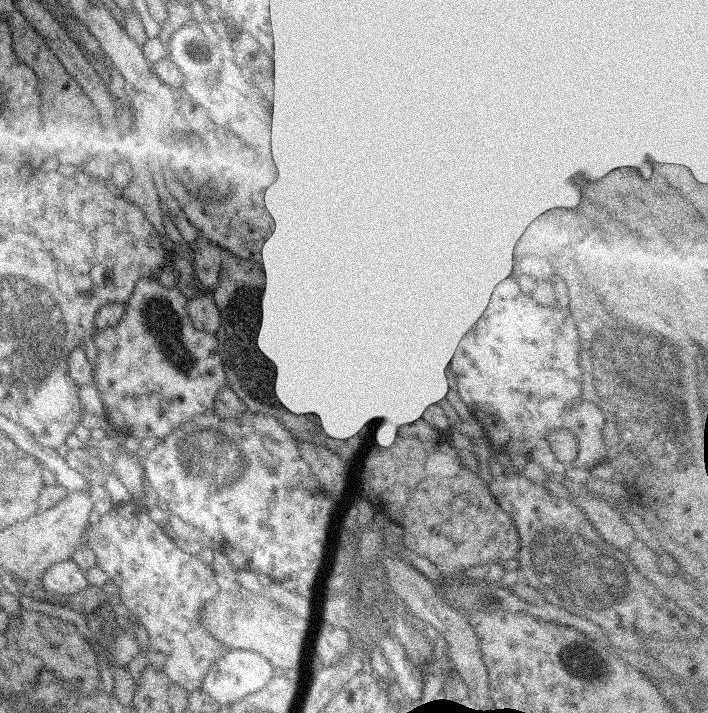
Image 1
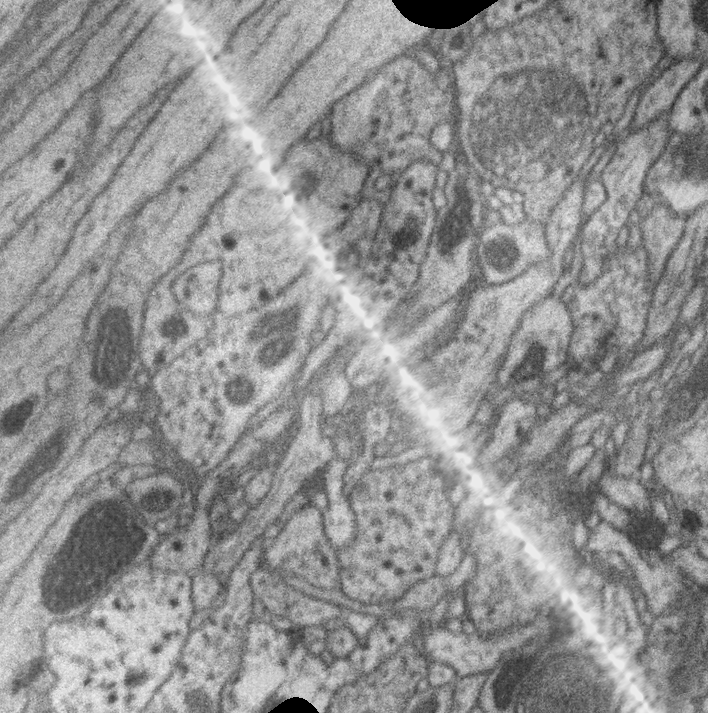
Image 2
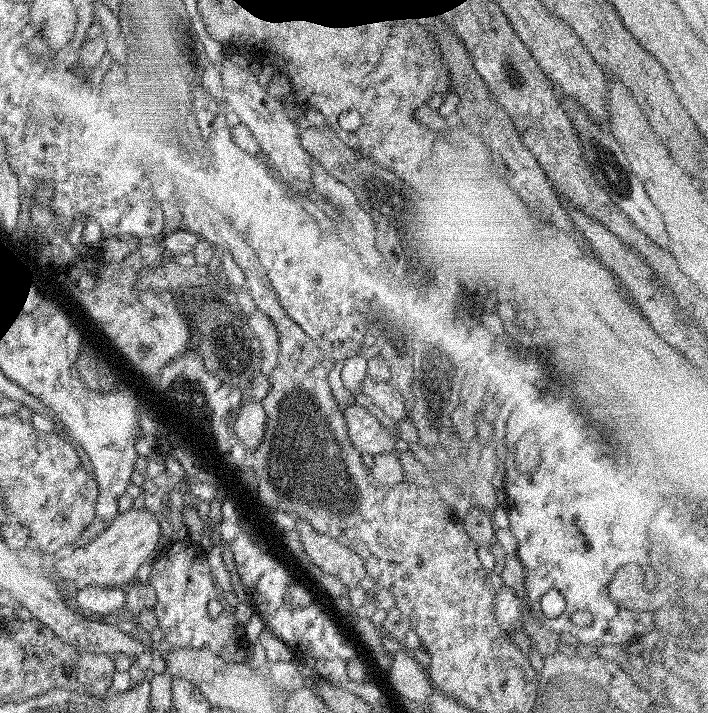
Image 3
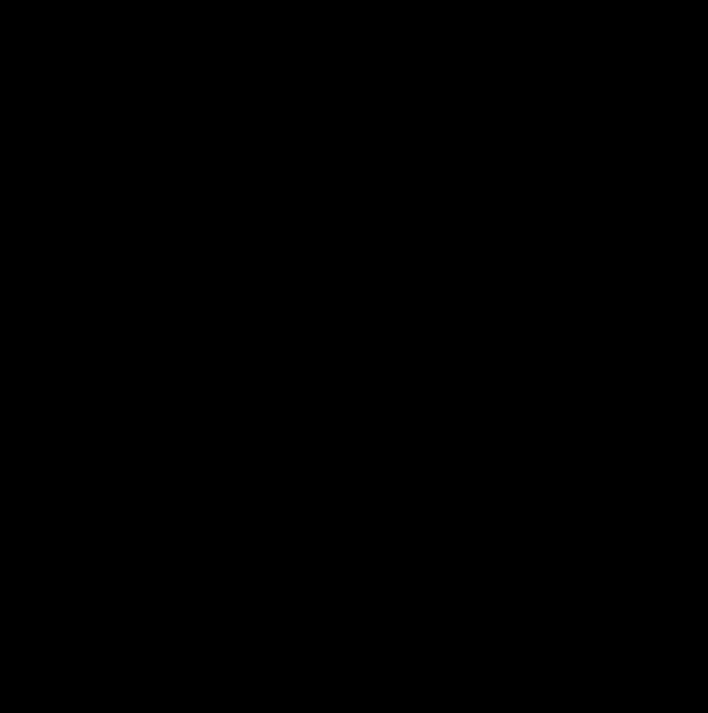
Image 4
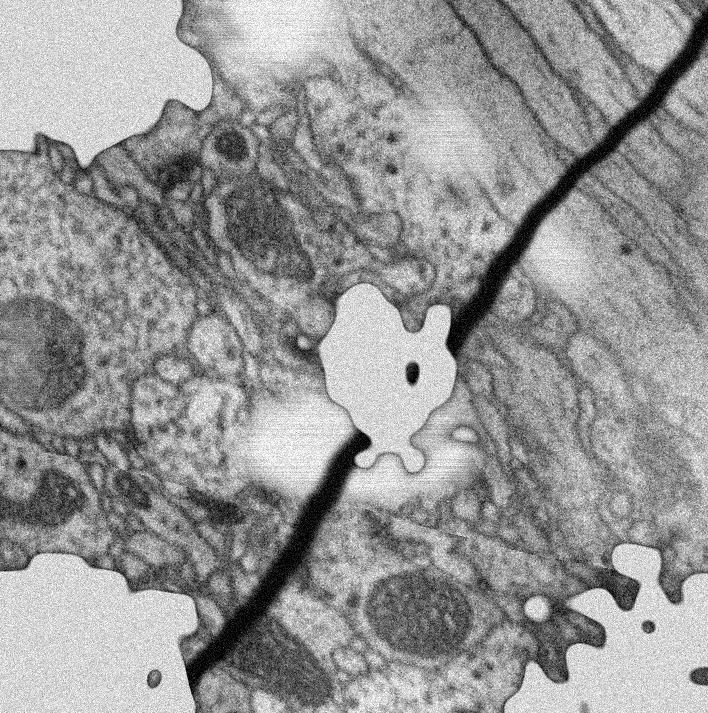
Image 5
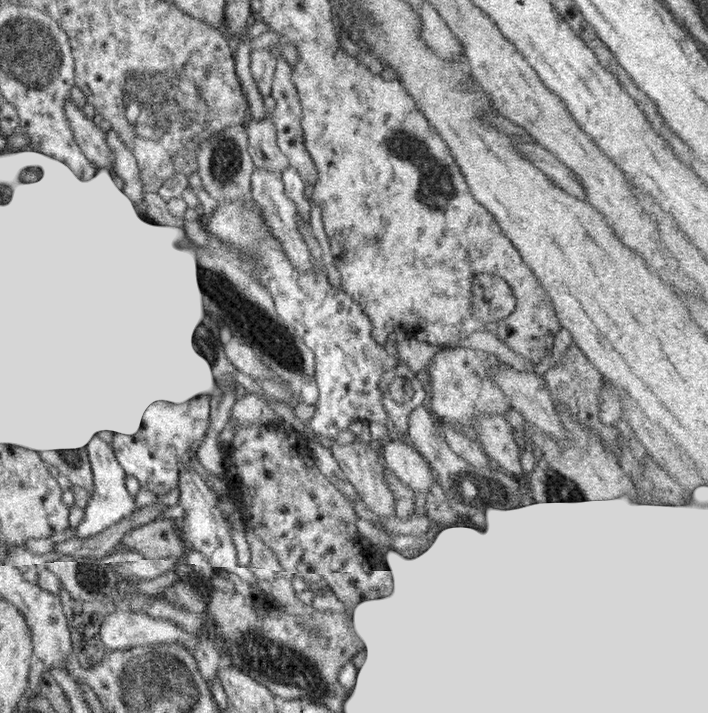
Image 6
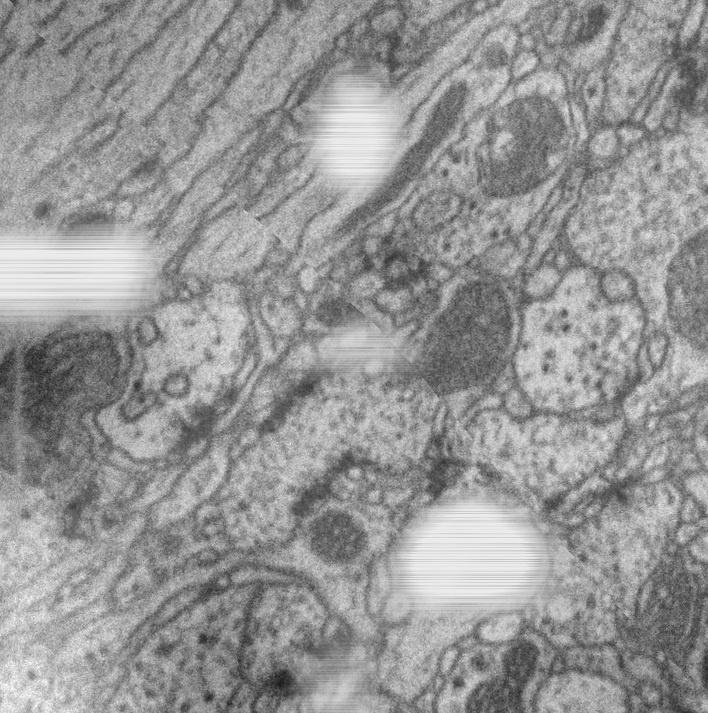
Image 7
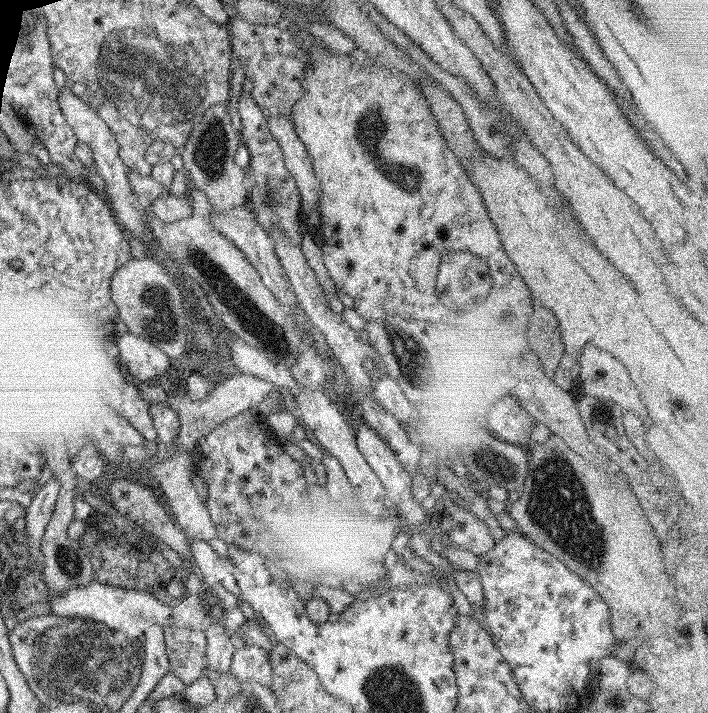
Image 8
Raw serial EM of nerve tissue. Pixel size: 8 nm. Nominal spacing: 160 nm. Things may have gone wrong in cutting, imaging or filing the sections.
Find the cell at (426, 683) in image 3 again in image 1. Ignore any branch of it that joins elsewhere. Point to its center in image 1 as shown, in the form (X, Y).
(422, 598)

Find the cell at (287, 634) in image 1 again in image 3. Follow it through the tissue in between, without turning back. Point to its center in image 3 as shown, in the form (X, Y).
(233, 686)

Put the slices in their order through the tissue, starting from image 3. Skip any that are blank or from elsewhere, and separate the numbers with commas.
3, 1, 7, 5, 6, 8, 2

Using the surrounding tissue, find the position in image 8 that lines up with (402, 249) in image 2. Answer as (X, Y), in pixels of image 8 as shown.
(272, 212)

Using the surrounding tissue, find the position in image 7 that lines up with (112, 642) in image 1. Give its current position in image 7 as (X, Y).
(664, 604)

